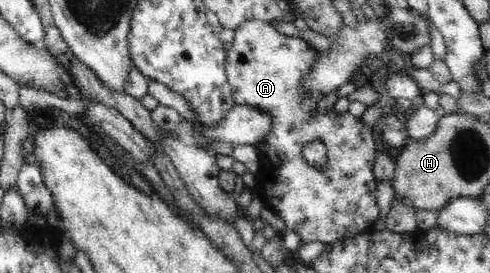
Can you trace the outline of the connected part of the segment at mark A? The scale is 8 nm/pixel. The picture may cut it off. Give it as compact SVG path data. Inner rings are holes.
M259 19L243 21L235 30L231 50L226 52L226 76L233 92L235 105L259 109L261 113L271 113L273 122L263 140L254 144L262 166L260 196L269 209L274 210L287 229L295 231L306 242L345 240L346 236L359 234L365 229L378 225L379 206L377 205L378 181L374 176L374 164L379 144L375 128L367 126L360 118L351 114L336 114L334 108L318 112L317 104L324 96L304 94L302 81L320 58L321 50L313 48L309 42L297 36L288 36L275 30L271 24ZM320 140L327 147L327 167L319 170L307 165L303 157L303 146L307 142Z

